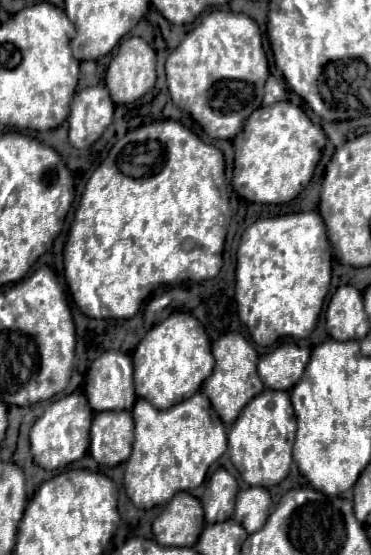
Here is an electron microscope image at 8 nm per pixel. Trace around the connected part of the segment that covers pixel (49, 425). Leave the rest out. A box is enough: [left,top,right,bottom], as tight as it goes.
[29,390,93,470]

